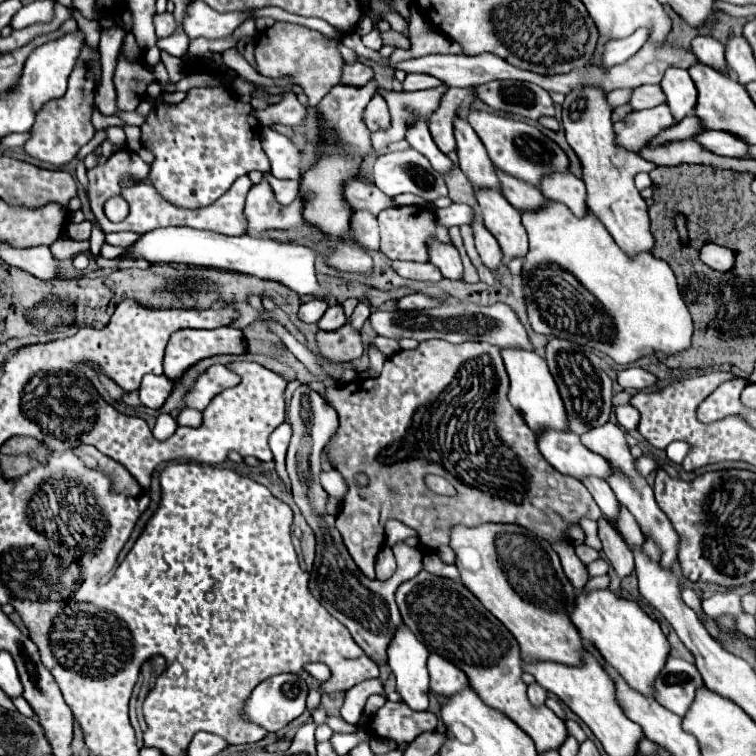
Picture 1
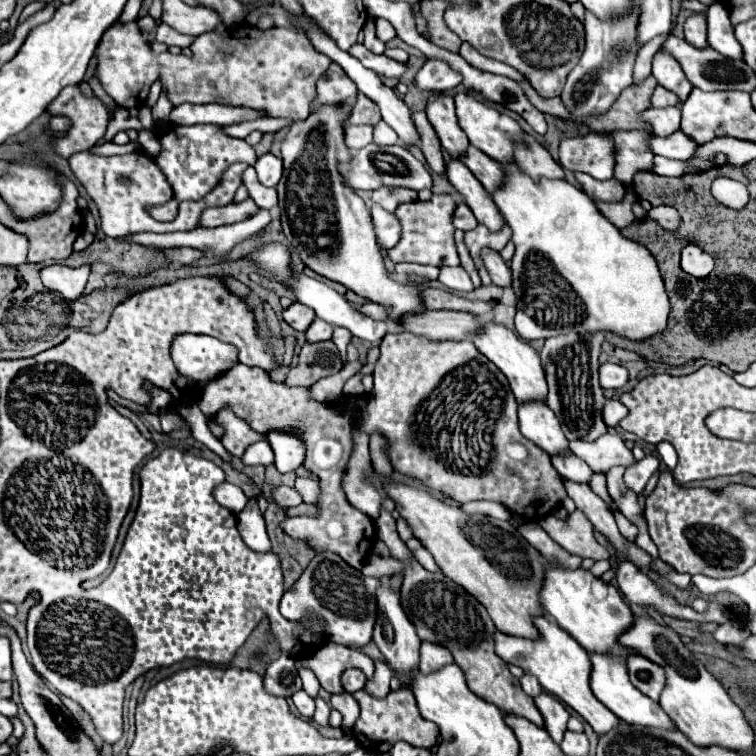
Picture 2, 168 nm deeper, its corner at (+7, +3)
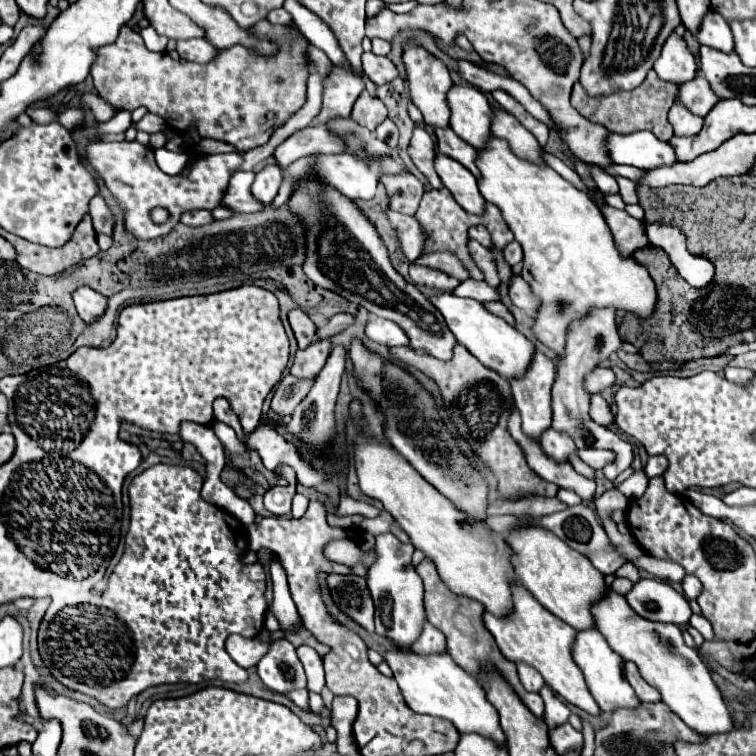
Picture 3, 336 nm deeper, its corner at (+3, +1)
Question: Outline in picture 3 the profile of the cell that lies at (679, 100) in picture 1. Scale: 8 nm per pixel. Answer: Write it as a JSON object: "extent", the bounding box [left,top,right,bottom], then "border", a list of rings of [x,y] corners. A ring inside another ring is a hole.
{"extent":[654,34,696,84],"border":[[[670,34],[660,58],[654,64],[656,74],[666,80],[666,82],[676,82],[676,84],[684,84],[688,80],[694,78],[696,74],[696,60],[692,56],[692,52],[686,46],[686,40],[678,34]]]}

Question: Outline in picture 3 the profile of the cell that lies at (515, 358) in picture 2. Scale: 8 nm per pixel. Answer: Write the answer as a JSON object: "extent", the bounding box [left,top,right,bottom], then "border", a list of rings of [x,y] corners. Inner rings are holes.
{"extent":[430,292,534,378],"border":[[[442,292],[434,294],[430,302],[440,310],[444,316],[448,328],[456,336],[456,340],[472,354],[476,356],[484,366],[496,370],[504,378],[518,378],[526,372],[528,364],[532,362],[534,356],[534,344],[524,338],[514,326],[504,322],[502,318],[494,316],[490,310],[486,310],[484,304],[470,300],[470,298],[458,298],[452,292]]]}

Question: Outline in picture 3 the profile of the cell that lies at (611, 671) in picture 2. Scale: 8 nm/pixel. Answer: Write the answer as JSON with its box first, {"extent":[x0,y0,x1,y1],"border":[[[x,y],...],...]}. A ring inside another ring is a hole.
{"extent":[572,628,640,714],"border":[[[596,628],[580,630],[572,642],[572,658],[584,672],[586,684],[604,714],[612,714],[616,708],[636,708],[640,704],[632,686],[624,678],[624,660],[604,642]]]}

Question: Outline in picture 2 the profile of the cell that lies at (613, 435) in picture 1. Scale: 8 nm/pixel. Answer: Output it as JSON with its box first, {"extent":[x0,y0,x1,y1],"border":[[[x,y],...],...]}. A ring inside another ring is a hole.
{"extent":[570,432,636,474],"border":[[[606,432],[594,442],[574,440],[570,444],[570,450],[598,474],[606,474],[612,466],[630,468],[636,464],[636,458],[632,456],[632,450],[626,448],[624,440],[618,434],[610,432]]]}

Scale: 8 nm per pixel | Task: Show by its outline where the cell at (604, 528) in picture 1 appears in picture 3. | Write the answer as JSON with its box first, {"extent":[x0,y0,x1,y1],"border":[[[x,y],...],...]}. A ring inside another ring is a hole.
{"extent":[626,578,690,626],"border":[[[642,578],[626,594],[628,604],[646,620],[684,626],[690,620],[690,606],[684,594],[678,594],[670,584],[656,578]]]}

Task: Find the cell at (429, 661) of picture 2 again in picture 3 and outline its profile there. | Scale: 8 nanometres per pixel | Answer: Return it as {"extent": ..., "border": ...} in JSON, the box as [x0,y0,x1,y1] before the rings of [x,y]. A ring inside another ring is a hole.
{"extent":[410,622,446,656],"border":[[[426,622],[422,634],[414,642],[414,646],[410,646],[410,650],[422,656],[446,652],[446,638],[442,638],[442,632],[438,632],[434,626],[430,626],[430,622]]]}

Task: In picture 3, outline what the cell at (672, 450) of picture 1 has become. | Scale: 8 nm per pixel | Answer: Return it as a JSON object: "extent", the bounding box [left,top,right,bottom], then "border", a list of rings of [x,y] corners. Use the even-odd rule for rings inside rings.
{"extent":[644,456,666,478],"border":[[[650,456],[646,466],[644,466],[644,472],[648,478],[654,478],[654,476],[662,476],[666,470],[666,458],[664,456]]]}

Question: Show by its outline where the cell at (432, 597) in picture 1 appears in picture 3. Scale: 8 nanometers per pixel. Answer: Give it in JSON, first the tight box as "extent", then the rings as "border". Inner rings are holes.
{"extent":[416,558,544,718],"border":[[[425,558],[418,566],[416,566],[416,572],[418,576],[422,578],[424,582],[424,608],[426,608],[426,620],[430,624],[434,624],[444,636],[446,636],[446,652],[452,656],[452,660],[464,668],[466,672],[478,676],[480,674],[480,666],[482,664],[494,664],[502,676],[512,684],[512,688],[516,690],[516,694],[522,698],[522,702],[530,708],[532,714],[536,714],[538,718],[544,714],[544,702],[540,698],[540,694],[536,692],[526,692],[524,686],[520,684],[520,678],[516,674],[516,664],[506,660],[502,656],[502,652],[498,650],[492,634],[486,630],[484,622],[482,622],[482,612],[484,612],[484,606],[478,602],[478,600],[472,600],[468,596],[458,596],[454,594],[452,590],[448,590],[448,586],[442,582],[442,578],[438,576],[438,570],[434,566],[434,562]]]}

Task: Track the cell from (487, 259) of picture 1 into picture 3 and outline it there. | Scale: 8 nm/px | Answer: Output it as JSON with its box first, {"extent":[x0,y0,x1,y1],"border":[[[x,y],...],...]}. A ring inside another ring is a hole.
{"extent":[510,276,538,314],"border":[[[516,276],[512,280],[512,284],[510,284],[510,298],[524,312],[528,312],[528,314],[536,314],[538,312],[538,298],[534,298],[530,286],[524,282],[522,276]]]}

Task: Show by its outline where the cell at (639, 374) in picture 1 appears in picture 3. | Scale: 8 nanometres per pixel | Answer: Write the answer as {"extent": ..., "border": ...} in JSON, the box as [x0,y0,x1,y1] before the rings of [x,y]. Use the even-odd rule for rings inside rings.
{"extent":[584,368,614,394],"border":[[[594,368],[584,382],[586,390],[590,390],[590,394],[602,392],[608,386],[614,386],[614,372],[610,368]]]}

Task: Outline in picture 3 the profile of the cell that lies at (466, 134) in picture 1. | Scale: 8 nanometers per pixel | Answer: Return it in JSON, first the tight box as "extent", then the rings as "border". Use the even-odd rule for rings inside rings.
{"extent":[402,40,452,128],"border":[[[406,40],[402,42],[402,62],[406,68],[406,80],[408,80],[408,90],[410,90],[410,100],[412,104],[422,112],[424,122],[428,126],[438,126],[438,128],[448,128],[448,120],[450,120],[450,108],[446,104],[446,92],[452,86],[448,68],[434,58],[428,50],[422,48],[422,44],[418,40]]]}

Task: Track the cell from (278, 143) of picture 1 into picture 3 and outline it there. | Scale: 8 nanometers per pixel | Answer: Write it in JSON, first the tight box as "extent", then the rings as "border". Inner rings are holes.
{"extent":[252,164,282,206],"border":[[[270,164],[256,174],[256,180],[252,184],[252,194],[254,198],[258,198],[258,202],[266,206],[278,194],[280,184],[282,184],[282,170],[278,170],[276,164]]]}

